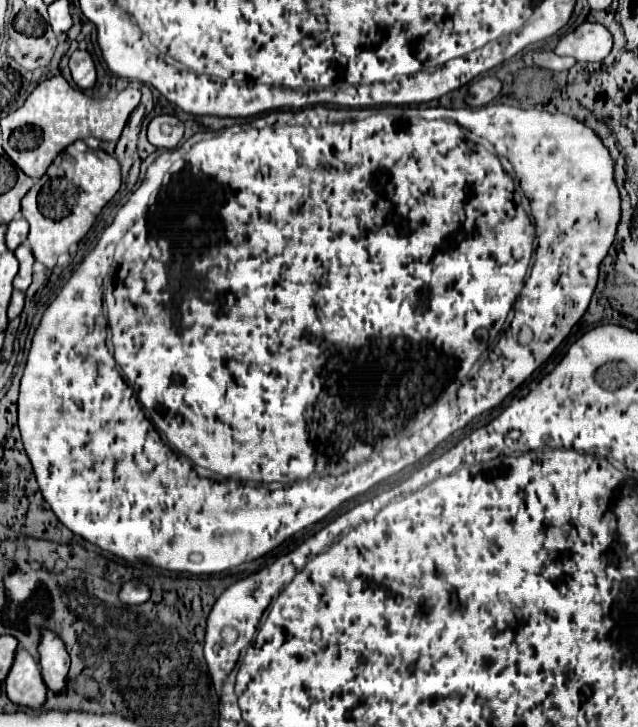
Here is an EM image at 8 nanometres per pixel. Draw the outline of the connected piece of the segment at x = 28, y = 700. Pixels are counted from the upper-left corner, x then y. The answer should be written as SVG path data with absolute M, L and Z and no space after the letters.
M23 649L15 655L15 663L5 679L5 691L15 705L27 709L39 709L47 701L47 685L37 661Z

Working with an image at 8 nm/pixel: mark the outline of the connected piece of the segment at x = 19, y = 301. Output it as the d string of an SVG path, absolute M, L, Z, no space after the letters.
M15 289L11 295L11 303L9 303L9 319L19 317L19 313L23 311L23 305L25 305L25 293Z

